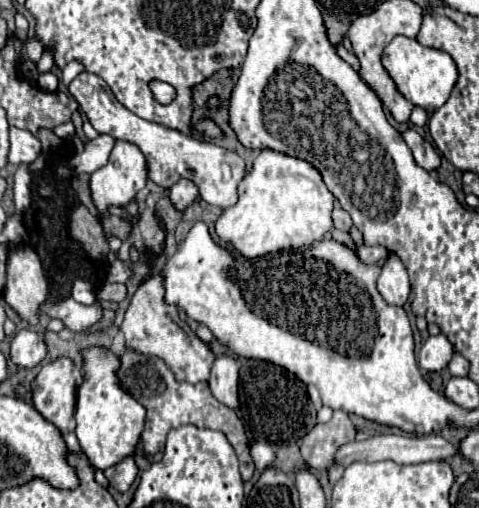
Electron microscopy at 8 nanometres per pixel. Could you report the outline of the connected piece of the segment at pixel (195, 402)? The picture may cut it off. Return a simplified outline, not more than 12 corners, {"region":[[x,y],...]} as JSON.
{"region":[[127,346],[117,374],[147,410],[149,462],[183,424],[221,430],[253,476],[245,428],[207,382],[179,382],[161,358]]}

